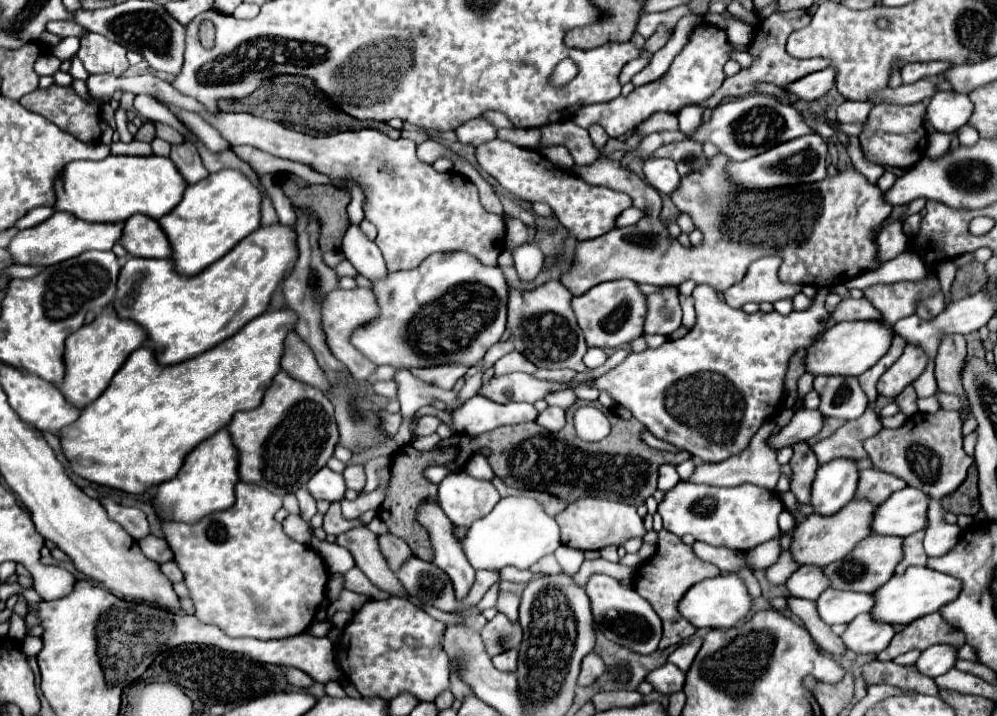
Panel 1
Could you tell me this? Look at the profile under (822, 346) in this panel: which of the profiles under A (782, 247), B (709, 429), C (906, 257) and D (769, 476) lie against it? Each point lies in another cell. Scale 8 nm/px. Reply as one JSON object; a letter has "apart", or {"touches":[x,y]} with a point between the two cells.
{"A":"apart","B":{"touches":[814,339]},"C":"apart","D":"apart"}

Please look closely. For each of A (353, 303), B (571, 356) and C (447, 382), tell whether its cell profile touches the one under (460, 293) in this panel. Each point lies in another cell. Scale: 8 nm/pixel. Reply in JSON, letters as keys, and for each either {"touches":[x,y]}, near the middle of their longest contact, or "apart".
{"A":{"touches":[365,324]},"B":{"touches":[506,306]},"C":{"touches":[440,365]}}

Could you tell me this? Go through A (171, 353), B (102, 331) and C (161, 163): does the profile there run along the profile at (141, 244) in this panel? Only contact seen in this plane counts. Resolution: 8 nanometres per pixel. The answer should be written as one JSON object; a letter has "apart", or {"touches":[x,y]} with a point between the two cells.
{"A":{"touches":[149,257]},"B":"apart","C":{"touches":[143,215]}}

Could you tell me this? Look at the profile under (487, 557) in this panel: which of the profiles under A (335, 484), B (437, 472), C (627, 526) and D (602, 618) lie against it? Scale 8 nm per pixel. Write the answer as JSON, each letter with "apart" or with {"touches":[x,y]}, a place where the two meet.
{"A":"apart","B":"apart","C":{"touches":[559,530]},"D":"apart"}

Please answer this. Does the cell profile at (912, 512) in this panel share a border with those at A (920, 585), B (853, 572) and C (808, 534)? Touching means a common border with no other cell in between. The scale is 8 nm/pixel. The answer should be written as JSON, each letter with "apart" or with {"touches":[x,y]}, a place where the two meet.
{"A":"apart","B":{"touches":[886,535]},"C":{"touches":[870,520]}}

